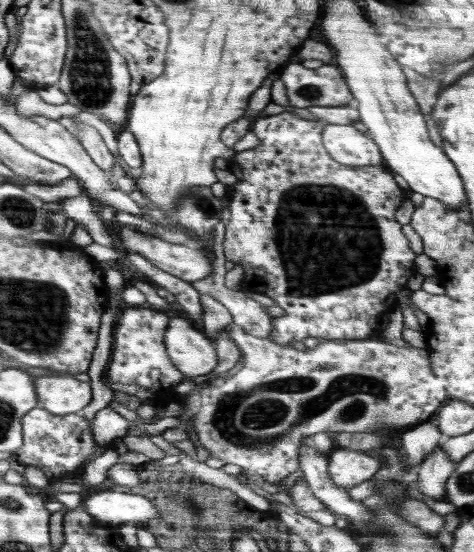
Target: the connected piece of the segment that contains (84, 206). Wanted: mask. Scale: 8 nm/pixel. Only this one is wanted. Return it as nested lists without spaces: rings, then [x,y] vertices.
[[[86,193],[76,197],[64,198],[60,203],[62,205],[61,212],[90,233],[93,243],[114,248],[113,240],[103,226],[103,217],[101,214],[93,212],[95,202]]]

